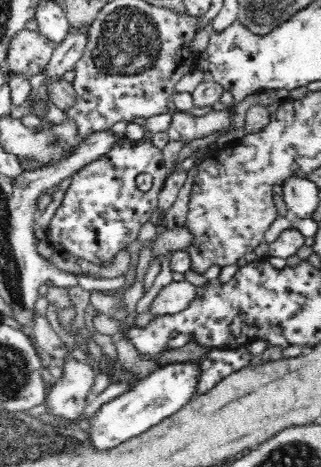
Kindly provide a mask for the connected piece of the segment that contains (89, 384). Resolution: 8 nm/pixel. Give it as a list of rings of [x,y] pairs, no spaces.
[[[70,353],[59,362],[62,376],[52,386],[44,402],[52,416],[74,420],[81,416],[88,403],[89,391],[95,384],[96,369],[90,361],[76,360]]]

